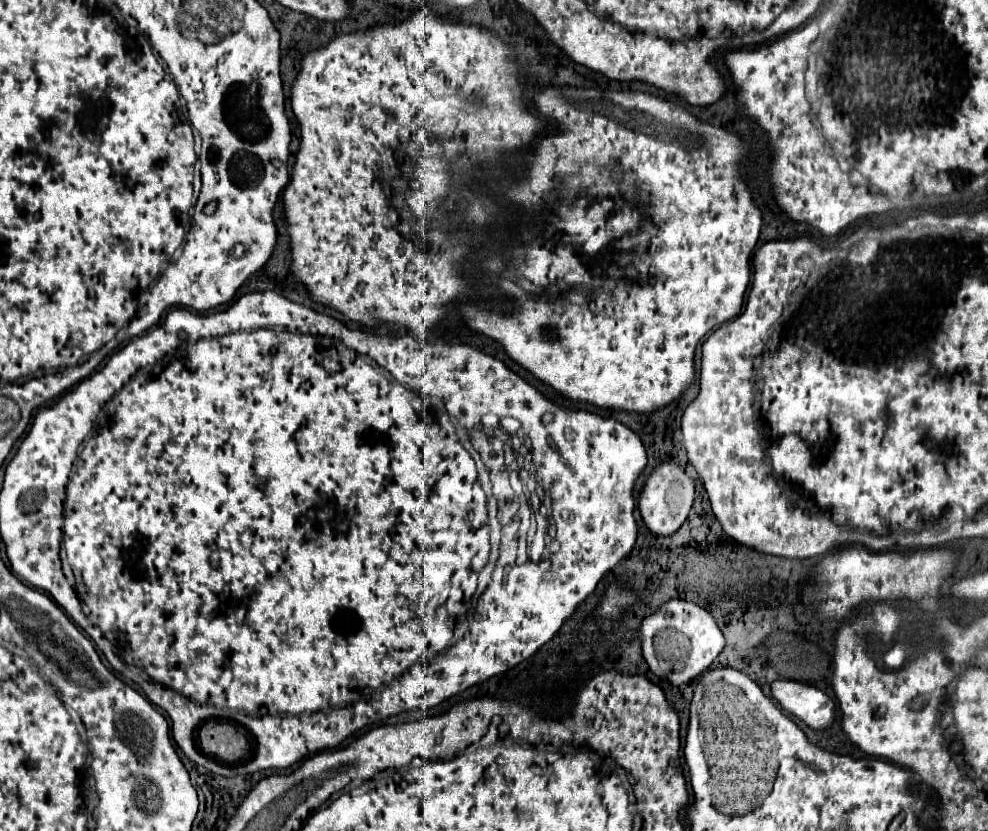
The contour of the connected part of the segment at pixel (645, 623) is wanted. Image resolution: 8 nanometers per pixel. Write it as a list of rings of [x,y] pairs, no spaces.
[[[680,598],[664,602],[654,614],[642,620],[640,640],[650,670],[660,678],[668,678],[676,686],[700,676],[724,648],[724,636],[714,616],[696,602]]]

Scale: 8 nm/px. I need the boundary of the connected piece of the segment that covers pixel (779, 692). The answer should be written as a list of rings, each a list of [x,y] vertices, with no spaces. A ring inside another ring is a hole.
[[[774,680],[772,696],[792,716],[804,720],[810,728],[820,730],[834,720],[834,702],[818,688],[794,680]]]

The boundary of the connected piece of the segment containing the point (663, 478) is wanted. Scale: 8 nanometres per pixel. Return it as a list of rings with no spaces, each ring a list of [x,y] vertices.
[[[664,462],[646,480],[644,490],[640,492],[638,508],[640,508],[644,524],[648,526],[648,530],[652,534],[672,536],[688,518],[692,502],[694,502],[694,480],[680,466],[676,466],[672,462]]]

